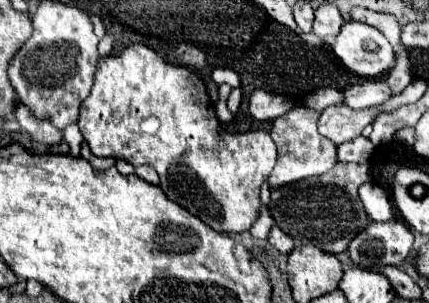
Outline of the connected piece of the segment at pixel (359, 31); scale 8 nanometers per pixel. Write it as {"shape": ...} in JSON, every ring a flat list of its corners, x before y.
{"shape":[[348,21,336,37,334,53,358,77,380,77,394,65,392,45,374,27]]}

